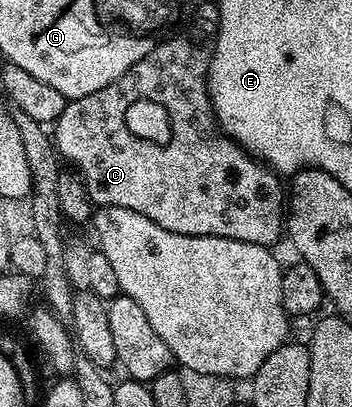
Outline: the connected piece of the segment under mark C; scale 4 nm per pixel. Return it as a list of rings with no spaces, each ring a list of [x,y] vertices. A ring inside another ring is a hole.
[[[211,19],[201,21],[191,36],[168,35],[152,52],[145,54],[137,66],[129,66],[129,70],[125,70],[121,78],[109,82],[109,86],[101,86],[101,90],[85,94],[85,98],[68,100],[61,118],[53,125],[54,143],[59,156],[72,164],[68,165],[87,185],[92,205],[133,210],[173,234],[224,236],[271,248],[285,236],[285,188],[279,185],[280,177],[232,139],[216,119],[208,91],[212,41],[216,33],[216,21]],[[138,104],[163,108],[167,120],[163,116],[156,120],[131,120],[131,111]],[[166,132],[171,135],[175,148],[166,148],[159,141]]]

